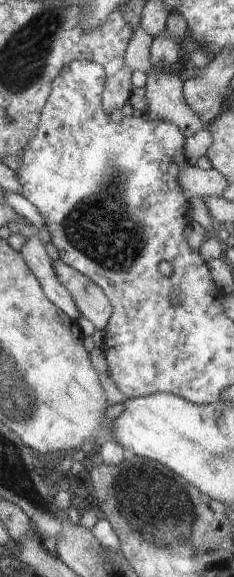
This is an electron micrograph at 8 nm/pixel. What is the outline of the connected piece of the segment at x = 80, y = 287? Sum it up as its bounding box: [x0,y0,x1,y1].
[52,258,113,329]

